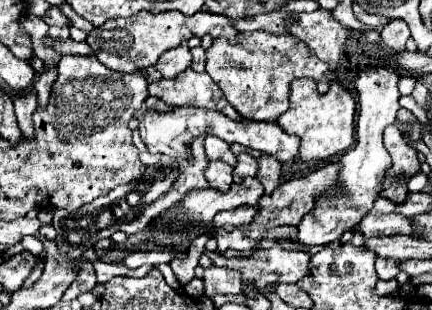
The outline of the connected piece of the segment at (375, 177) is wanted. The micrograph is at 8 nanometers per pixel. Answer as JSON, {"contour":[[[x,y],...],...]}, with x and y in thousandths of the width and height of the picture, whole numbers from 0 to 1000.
{"contour":[[[845,223],[826,242],[822,287],[831,313],[831,377],[826,377],[826,461],[817,481],[789,500],[785,513],[785,571],[780,616],[785,629],[748,623],[729,642],[729,674],[711,687],[688,726],[692,765],[688,777],[701,790],[757,790],[766,777],[789,771],[794,745],[822,732],[840,694],[850,694],[863,668],[863,648],[882,629],[891,571],[910,539],[905,500],[887,468],[887,423],[896,403],[914,397],[914,371],[924,352],[924,287],[919,287],[924,235],[914,223]]]}

